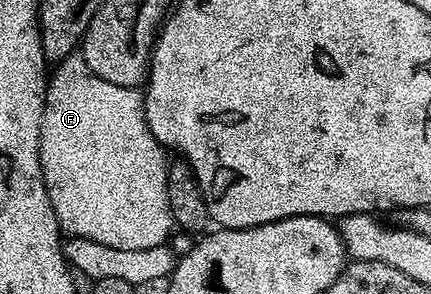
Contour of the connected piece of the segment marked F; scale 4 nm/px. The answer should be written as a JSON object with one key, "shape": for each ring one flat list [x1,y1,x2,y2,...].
{"shape":[[75,52,70,57,65,58,56,66,56,69,57,71,54,75,52,72,45,86,45,110,41,124,41,170,45,175,45,186,62,230,70,238,82,237,83,239,94,240,95,243,118,248,119,251,140,251,144,248,165,245,175,229,171,203,167,193,171,161,170,158,165,158,167,156,165,146,158,143,155,135,149,130,149,124,145,118,145,99,142,90,137,87,119,87,115,83,107,83,107,79,99,79,99,75,95,75,95,71,91,71,91,67,87,67,87,63,81,58,80,52]]}

